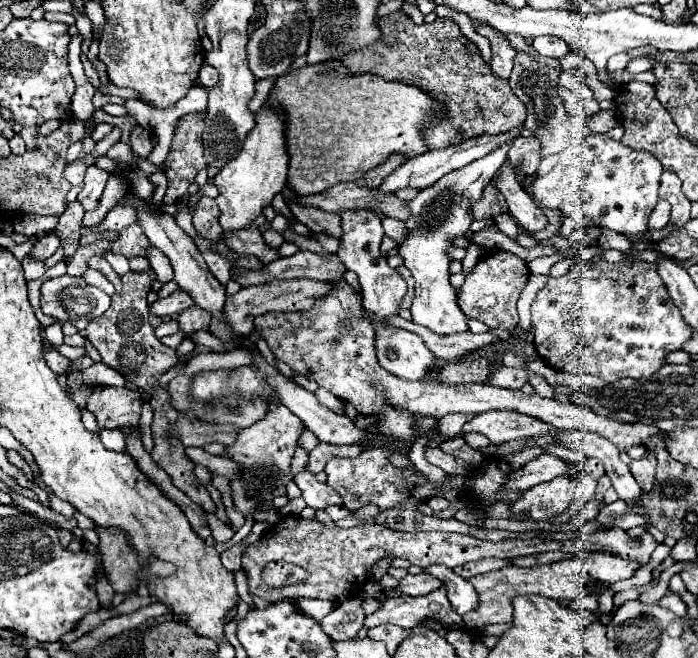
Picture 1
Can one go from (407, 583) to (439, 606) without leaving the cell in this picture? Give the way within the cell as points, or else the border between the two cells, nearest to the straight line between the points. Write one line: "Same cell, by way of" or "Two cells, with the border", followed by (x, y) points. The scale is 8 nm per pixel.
Two cells, with the border (404, 595), (427, 595), (431, 592), (434, 592), (435, 590), (438, 590), (439, 588), (445, 587)

